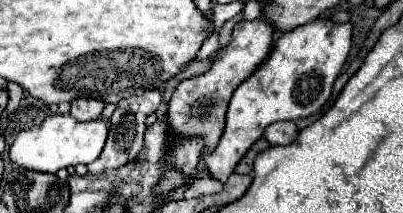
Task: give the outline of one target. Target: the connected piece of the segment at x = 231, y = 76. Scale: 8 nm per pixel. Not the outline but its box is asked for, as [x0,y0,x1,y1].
[168,16,276,154]

